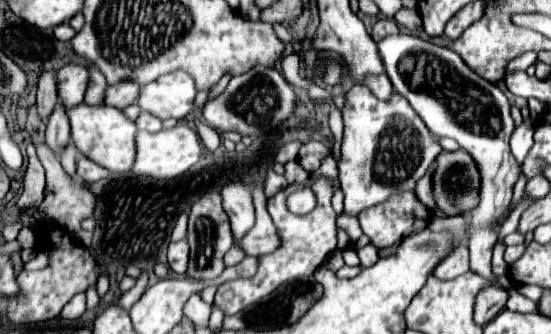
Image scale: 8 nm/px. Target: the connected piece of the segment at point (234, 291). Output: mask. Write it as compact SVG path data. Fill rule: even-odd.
M308 180L308 184L312 186L314 194L316 194L316 208L304 216L300 214L292 214L286 206L286 198L288 194L294 190L292 186L286 186L284 190L280 190L278 194L274 194L272 198L268 198L268 212L274 220L274 226L278 228L278 234L282 238L282 246L260 258L258 264L258 272L254 278L250 280L232 280L226 282L218 288L216 292L216 300L214 304L226 314L238 314L238 310L244 310L248 306L252 306L254 302L260 302L266 294L272 294L282 282L300 278L300 276L312 276L320 264L324 264L326 256L332 254L336 250L336 212L330 204L330 196L332 196L332 186L328 180Z

